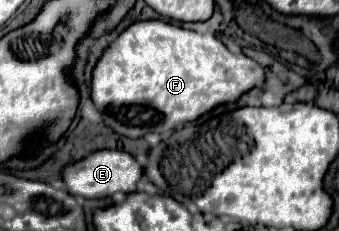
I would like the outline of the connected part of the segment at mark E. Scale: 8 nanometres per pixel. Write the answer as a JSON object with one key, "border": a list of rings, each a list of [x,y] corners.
{"border":[[[119,150],[93,152],[89,158],[67,166],[63,174],[67,190],[73,196],[85,196],[85,198],[111,198],[115,192],[133,194],[137,192],[137,184],[141,178],[143,178],[143,166],[129,152],[119,152]]]}

